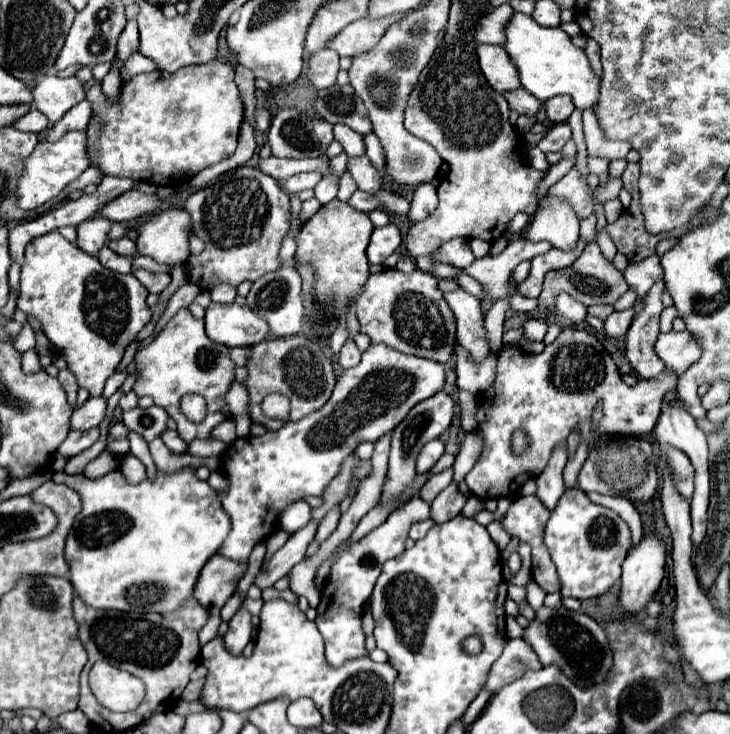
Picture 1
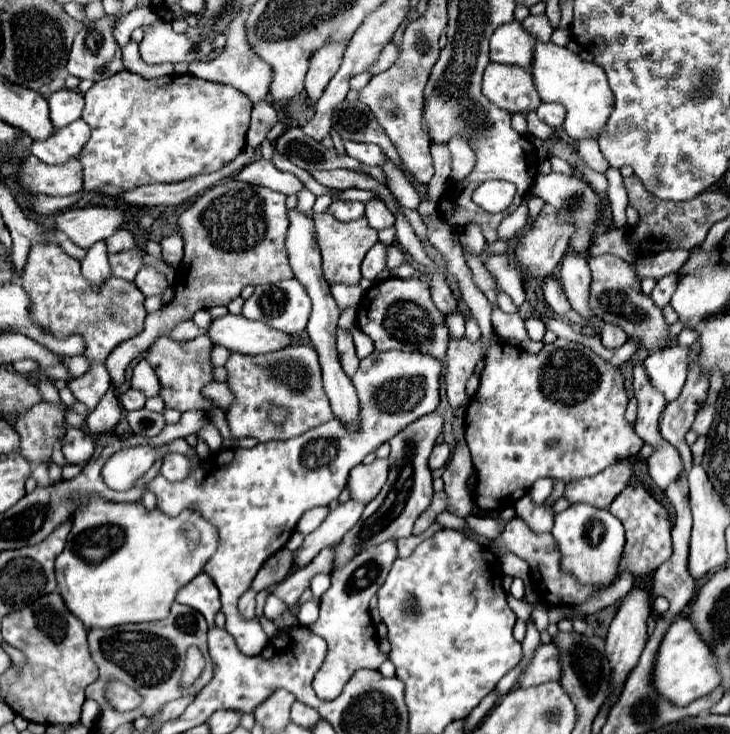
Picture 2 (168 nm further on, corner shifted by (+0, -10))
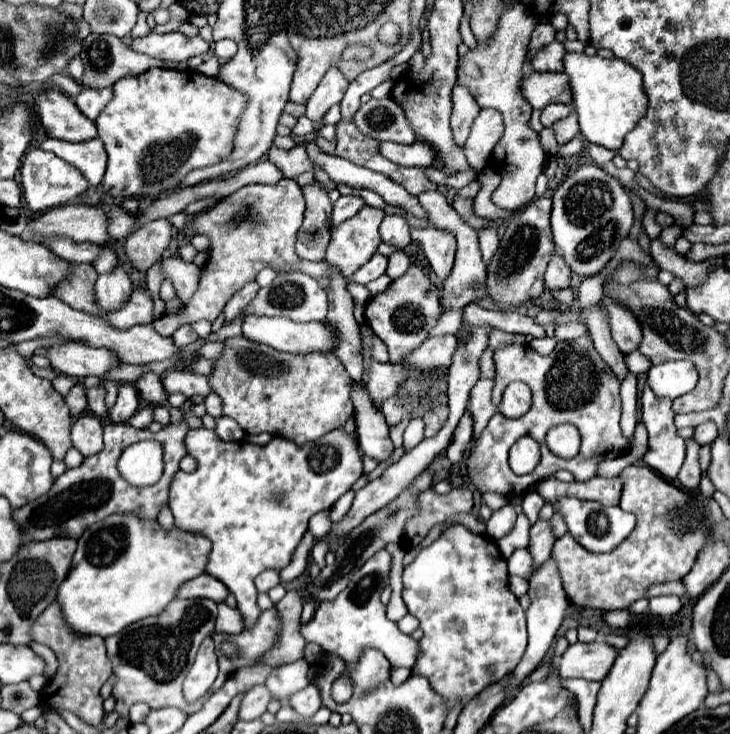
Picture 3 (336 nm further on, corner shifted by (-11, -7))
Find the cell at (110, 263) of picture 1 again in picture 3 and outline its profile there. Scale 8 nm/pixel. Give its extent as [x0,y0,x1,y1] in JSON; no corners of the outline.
[125,218,171,272]

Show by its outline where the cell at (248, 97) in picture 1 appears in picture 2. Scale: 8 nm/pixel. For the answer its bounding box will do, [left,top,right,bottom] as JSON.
[246,101,278,147]

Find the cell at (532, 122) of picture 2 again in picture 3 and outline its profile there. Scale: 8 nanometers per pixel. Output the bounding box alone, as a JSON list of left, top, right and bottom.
[551,112,579,146]

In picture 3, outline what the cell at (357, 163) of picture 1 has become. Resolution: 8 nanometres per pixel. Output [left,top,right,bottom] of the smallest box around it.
[379,214,411,248]

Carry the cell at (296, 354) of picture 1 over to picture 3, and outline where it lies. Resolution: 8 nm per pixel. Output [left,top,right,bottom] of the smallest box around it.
[209,336,353,444]

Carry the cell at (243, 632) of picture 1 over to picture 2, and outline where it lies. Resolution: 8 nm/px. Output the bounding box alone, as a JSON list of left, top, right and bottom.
[240,589,256,619]

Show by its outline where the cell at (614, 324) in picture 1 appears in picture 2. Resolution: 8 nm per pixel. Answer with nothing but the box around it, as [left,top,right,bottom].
[600,323,628,349]

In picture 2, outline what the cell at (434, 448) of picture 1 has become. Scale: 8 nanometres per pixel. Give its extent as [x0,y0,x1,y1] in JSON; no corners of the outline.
[430,443,452,471]

